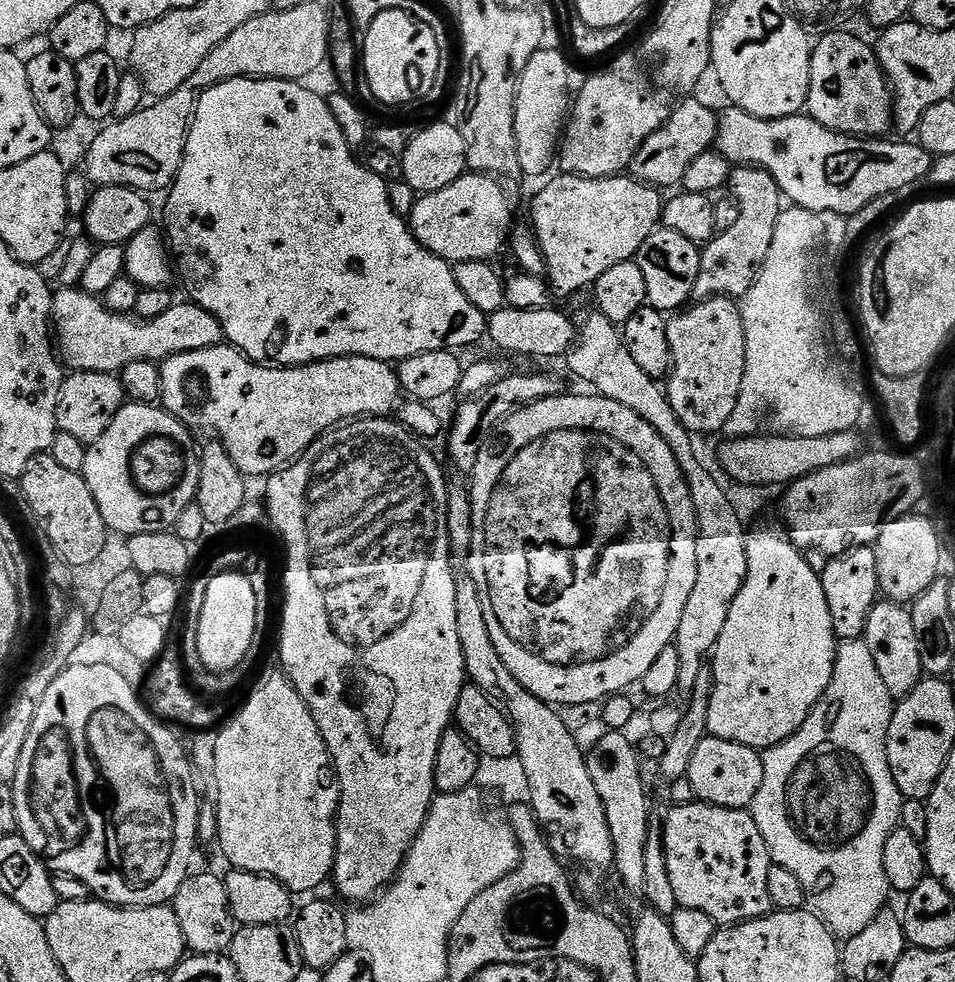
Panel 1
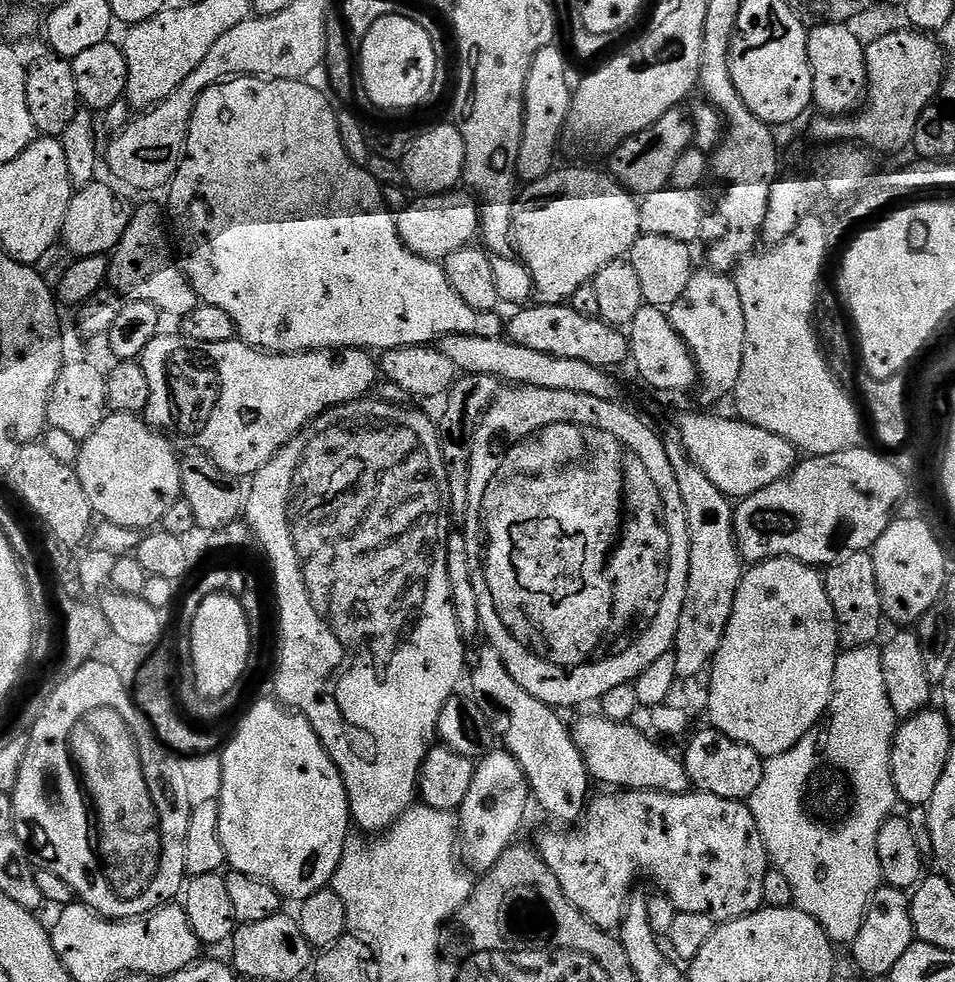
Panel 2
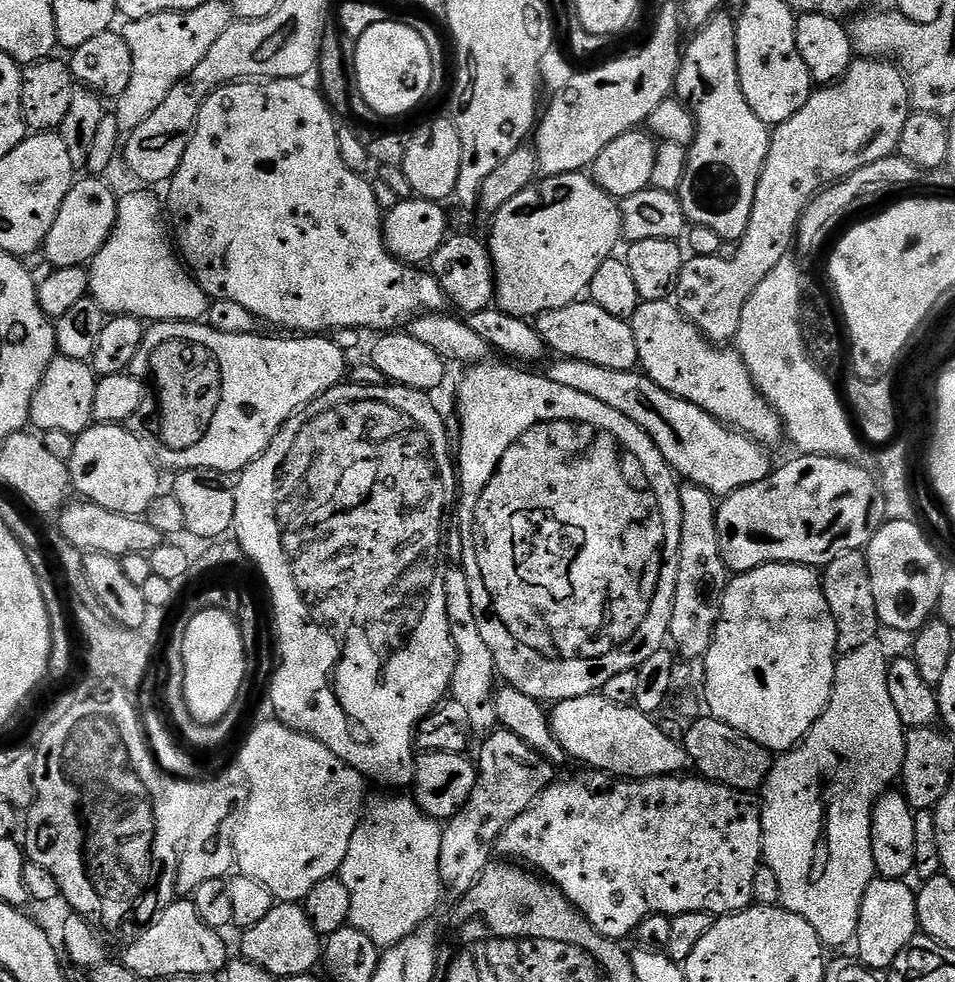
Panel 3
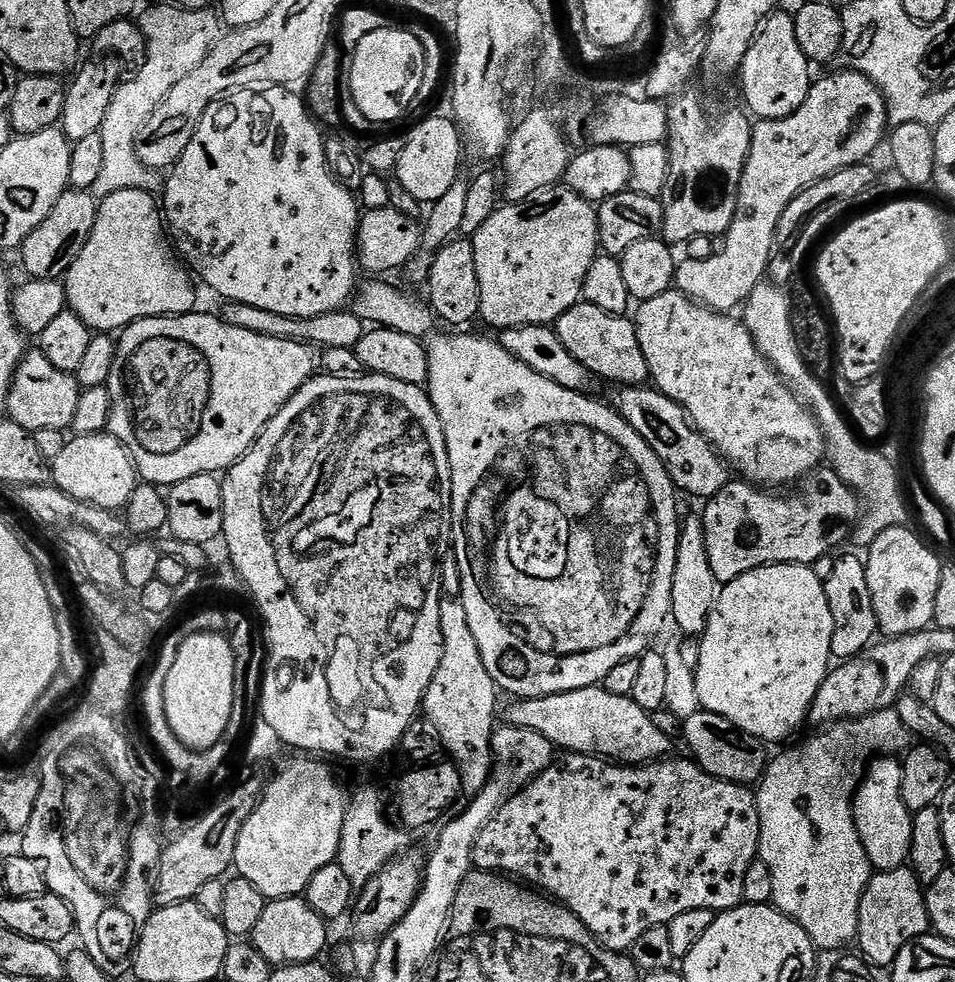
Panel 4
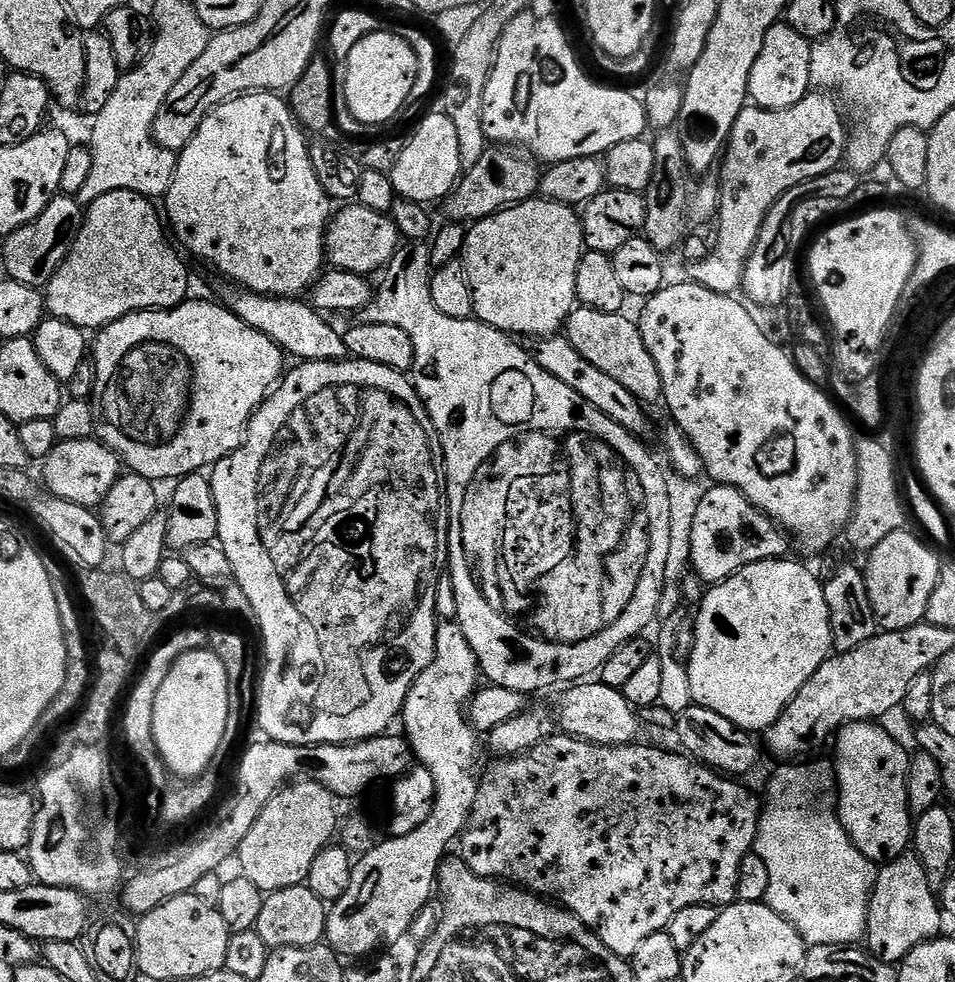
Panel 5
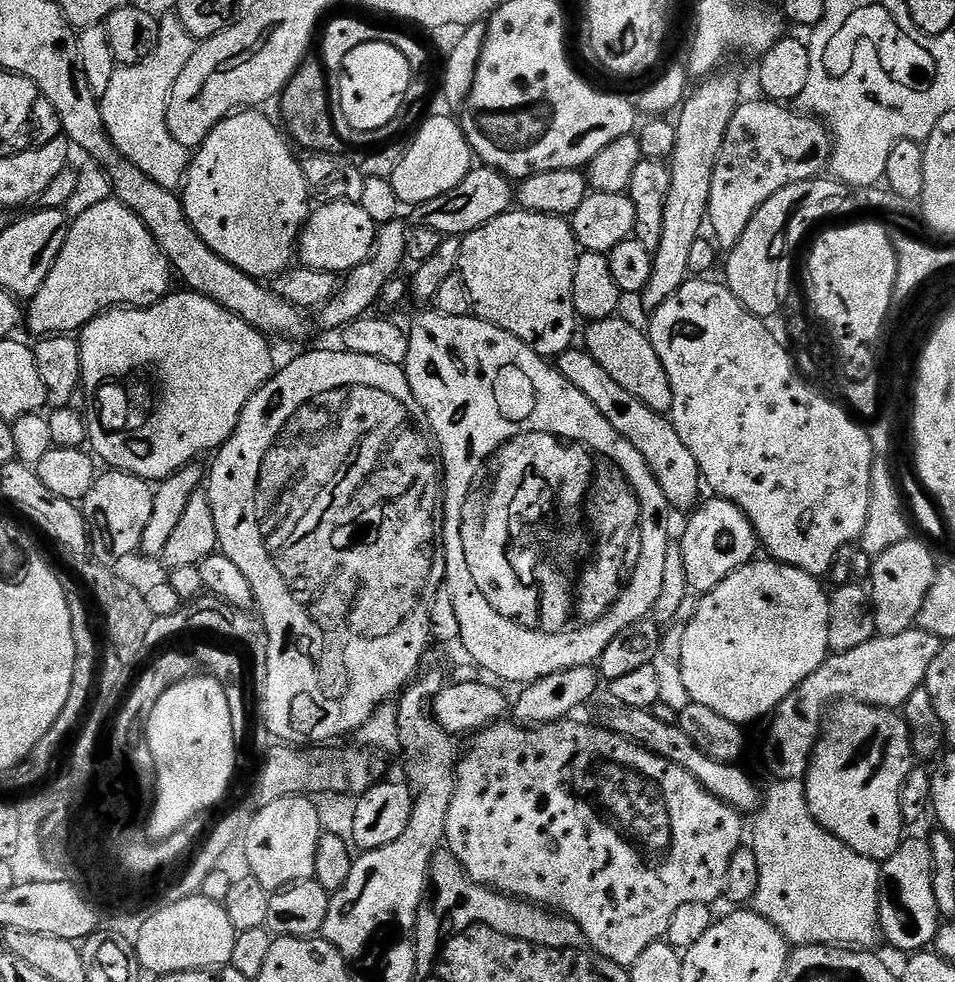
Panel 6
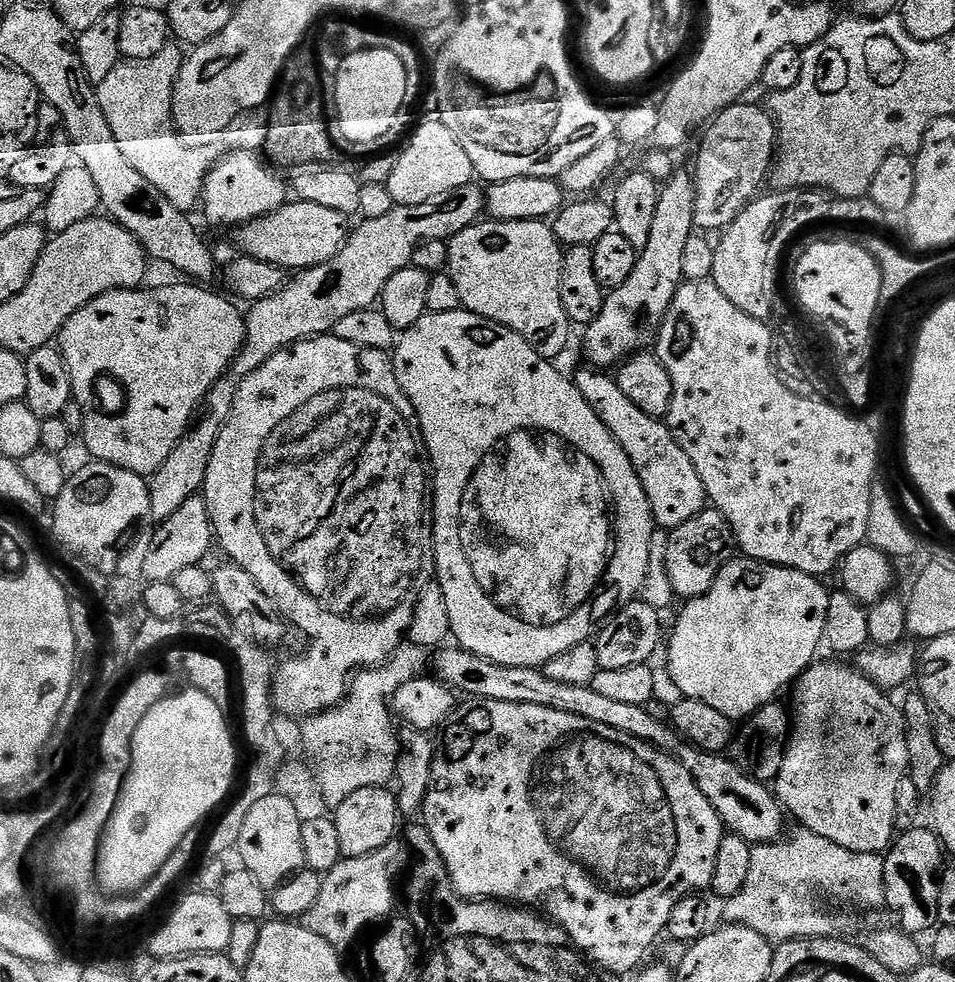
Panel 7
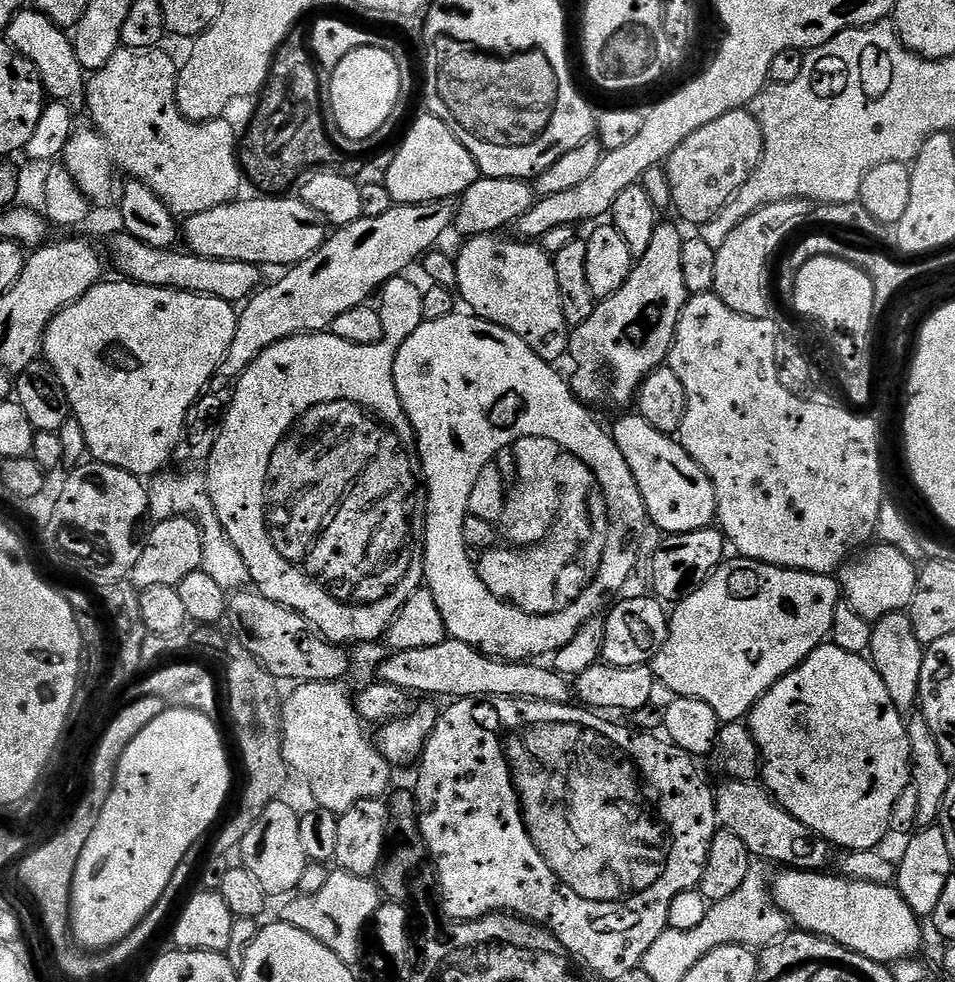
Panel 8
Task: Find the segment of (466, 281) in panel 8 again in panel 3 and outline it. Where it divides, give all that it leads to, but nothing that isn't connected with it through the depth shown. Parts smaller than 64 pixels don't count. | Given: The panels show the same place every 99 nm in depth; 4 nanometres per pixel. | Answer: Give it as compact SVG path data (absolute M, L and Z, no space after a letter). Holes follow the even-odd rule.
M571 172L537 179L502 210L491 217L492 233L486 236L488 254L496 279L495 307L521 318L535 318L543 312L562 310L587 293L594 273L602 262L613 259L616 243L622 240L620 205L584 172Z

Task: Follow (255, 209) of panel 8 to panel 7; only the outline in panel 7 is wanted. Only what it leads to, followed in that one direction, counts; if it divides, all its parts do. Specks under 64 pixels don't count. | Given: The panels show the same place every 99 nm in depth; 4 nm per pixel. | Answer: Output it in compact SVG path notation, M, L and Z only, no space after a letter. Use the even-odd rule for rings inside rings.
M293 199L270 214L258 216L248 224L239 225L239 251L243 255L270 262L285 270L303 270L334 258L334 254L338 254L348 241L349 231L349 217L338 210L329 210L327 206L314 206L314 202Z

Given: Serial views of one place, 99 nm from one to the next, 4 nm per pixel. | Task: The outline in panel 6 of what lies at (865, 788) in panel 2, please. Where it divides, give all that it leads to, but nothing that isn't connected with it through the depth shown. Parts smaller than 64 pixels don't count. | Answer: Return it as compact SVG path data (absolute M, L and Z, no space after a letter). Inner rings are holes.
M776 780L772 782L769 788L762 796L762 803L755 813L756 821L750 824L750 847L754 850L754 858L758 858L758 870L760 877L758 878L758 890L754 894L751 907L762 918L766 918L766 922L770 922L781 934L789 945L799 946L801 944L839 944L846 948L854 948L857 950L872 950L879 945L882 940L880 931L880 864L875 860L860 856L858 850L850 850L850 846L846 846L846 842L842 842L834 834L827 832L814 818L814 814L810 814L810 806L806 798L806 790L804 789L804 780Z

